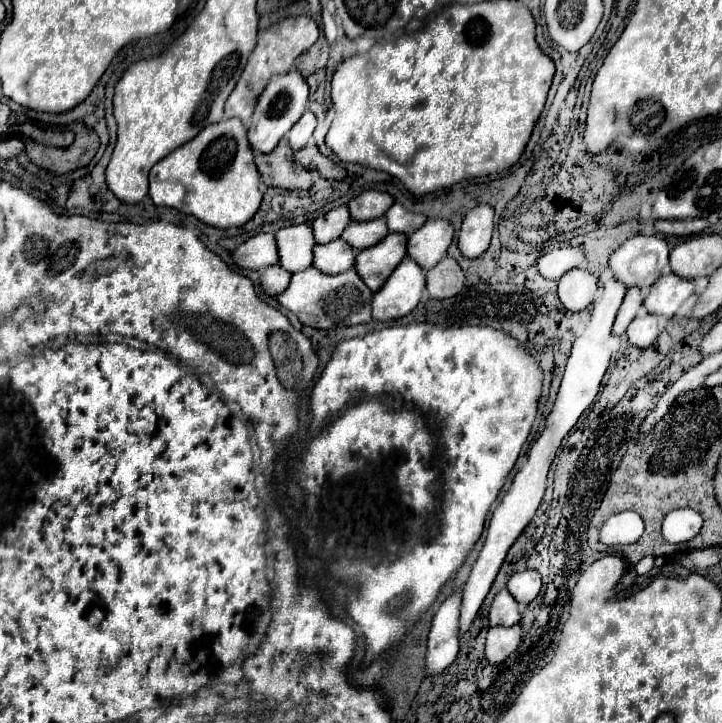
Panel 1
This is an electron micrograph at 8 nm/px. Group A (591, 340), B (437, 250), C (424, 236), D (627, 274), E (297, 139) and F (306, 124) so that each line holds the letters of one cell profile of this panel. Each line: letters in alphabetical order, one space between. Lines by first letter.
A
B C
D
E F

